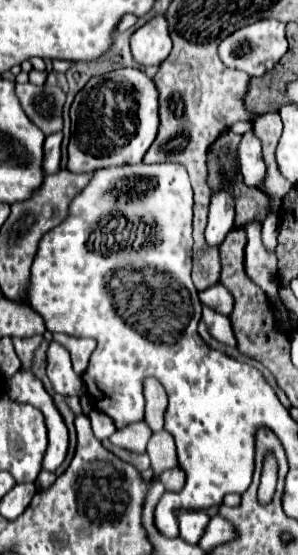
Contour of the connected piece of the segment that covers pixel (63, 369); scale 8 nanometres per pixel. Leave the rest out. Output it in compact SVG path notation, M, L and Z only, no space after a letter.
M52 342L48 348L48 376L56 392L64 396L80 396L86 390L84 380L72 370L70 354L58 342Z

